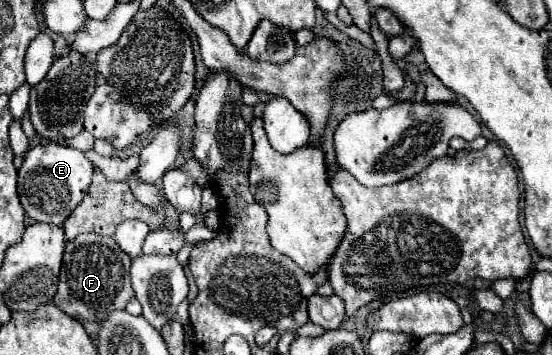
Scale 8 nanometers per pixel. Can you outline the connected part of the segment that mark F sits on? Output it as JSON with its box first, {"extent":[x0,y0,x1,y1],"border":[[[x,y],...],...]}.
{"extent":[53,233,135,337],"border":[[[95,233],[79,235],[65,245],[59,287],[53,303],[61,311],[77,319],[91,337],[97,337],[103,321],[107,319],[107,313],[111,313],[111,309],[125,309],[127,303],[135,297],[129,279],[129,267],[131,259],[127,257],[127,253],[123,253],[123,249],[119,249],[113,237]]]}

